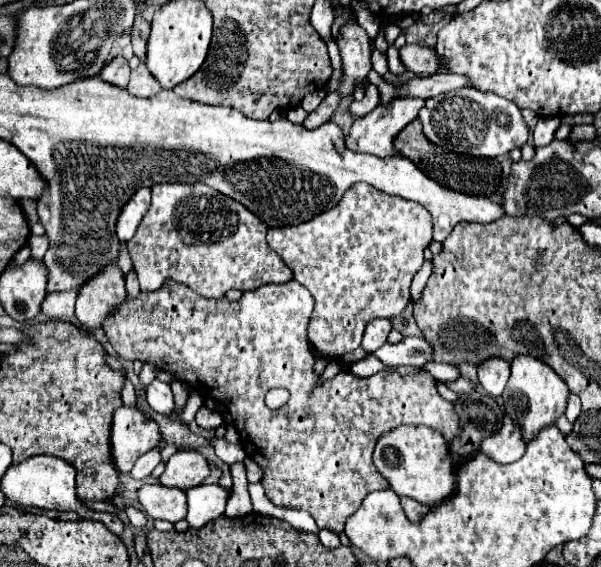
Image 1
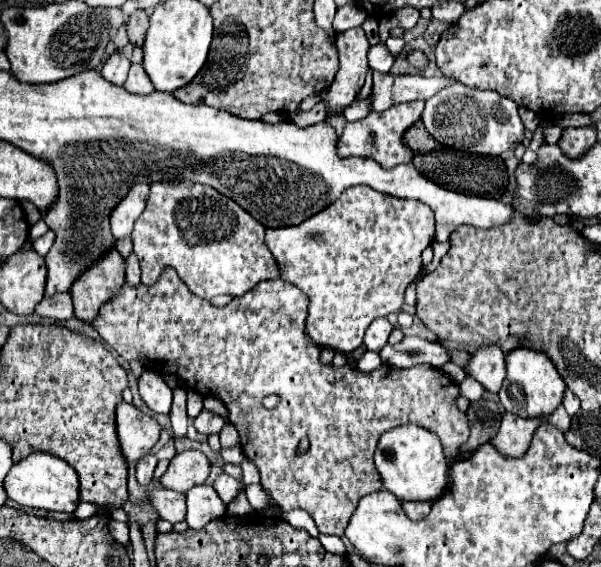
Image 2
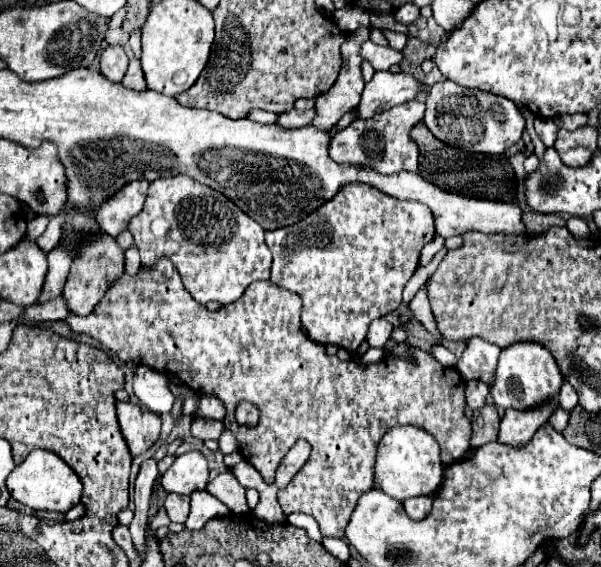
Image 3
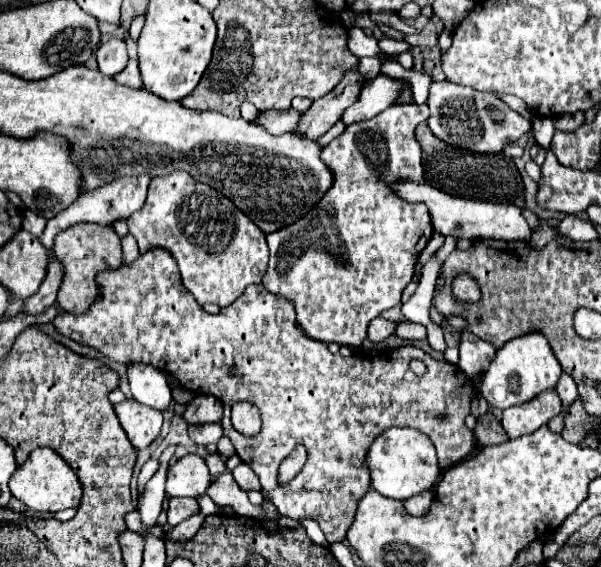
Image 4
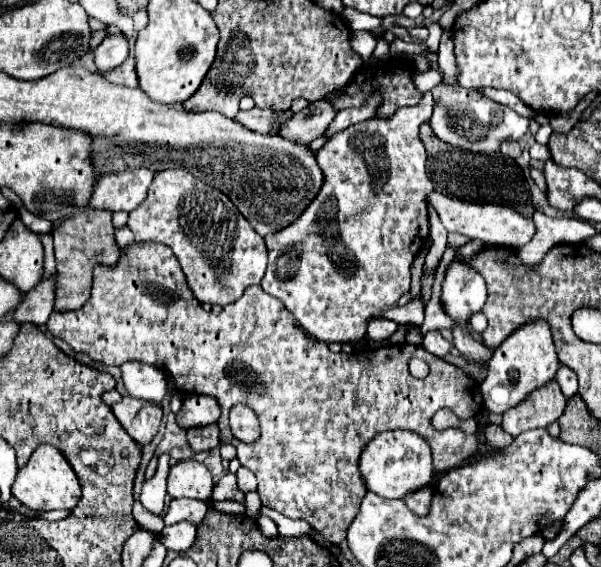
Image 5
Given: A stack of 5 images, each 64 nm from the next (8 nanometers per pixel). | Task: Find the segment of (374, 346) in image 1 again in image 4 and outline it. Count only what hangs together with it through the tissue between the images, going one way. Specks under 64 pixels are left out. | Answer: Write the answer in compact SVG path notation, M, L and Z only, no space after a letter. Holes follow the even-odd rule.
M378 316L378 318L372 320L370 326L368 326L368 338L370 338L372 342L382 342L382 340L386 340L388 336L392 336L394 330L396 330L396 322Z

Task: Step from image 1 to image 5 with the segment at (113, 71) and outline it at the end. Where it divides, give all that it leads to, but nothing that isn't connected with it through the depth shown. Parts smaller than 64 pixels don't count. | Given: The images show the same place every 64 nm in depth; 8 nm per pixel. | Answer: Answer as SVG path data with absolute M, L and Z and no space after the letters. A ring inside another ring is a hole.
M108 34L96 48L98 70L112 70L128 58L128 40L124 34Z

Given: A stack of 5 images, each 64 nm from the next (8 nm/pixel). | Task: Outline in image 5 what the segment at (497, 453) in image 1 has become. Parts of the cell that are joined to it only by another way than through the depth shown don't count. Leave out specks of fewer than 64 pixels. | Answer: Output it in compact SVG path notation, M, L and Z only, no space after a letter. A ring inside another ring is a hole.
M552 380L552 384L536 388L532 396L526 396L518 406L504 412L502 428L514 438L526 430L548 428L562 416L564 408L566 408L566 396L560 392L560 386Z

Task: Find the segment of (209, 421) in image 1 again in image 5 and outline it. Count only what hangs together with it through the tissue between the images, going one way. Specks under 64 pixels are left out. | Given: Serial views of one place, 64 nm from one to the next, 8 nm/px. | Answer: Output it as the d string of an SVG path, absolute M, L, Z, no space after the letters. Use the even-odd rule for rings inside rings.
M208 424L208 426L190 428L188 430L188 444L190 444L190 448L196 454L214 450L220 444L220 440L218 440L218 426L216 424Z

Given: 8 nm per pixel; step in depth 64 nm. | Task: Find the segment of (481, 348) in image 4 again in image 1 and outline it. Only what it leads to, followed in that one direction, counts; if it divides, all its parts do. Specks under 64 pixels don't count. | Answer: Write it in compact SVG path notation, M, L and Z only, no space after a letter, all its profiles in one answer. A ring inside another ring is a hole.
M492 356L490 360L476 364L476 368L478 382L484 386L484 390L492 396L500 396L510 378L510 364L506 360L500 360L500 356Z

